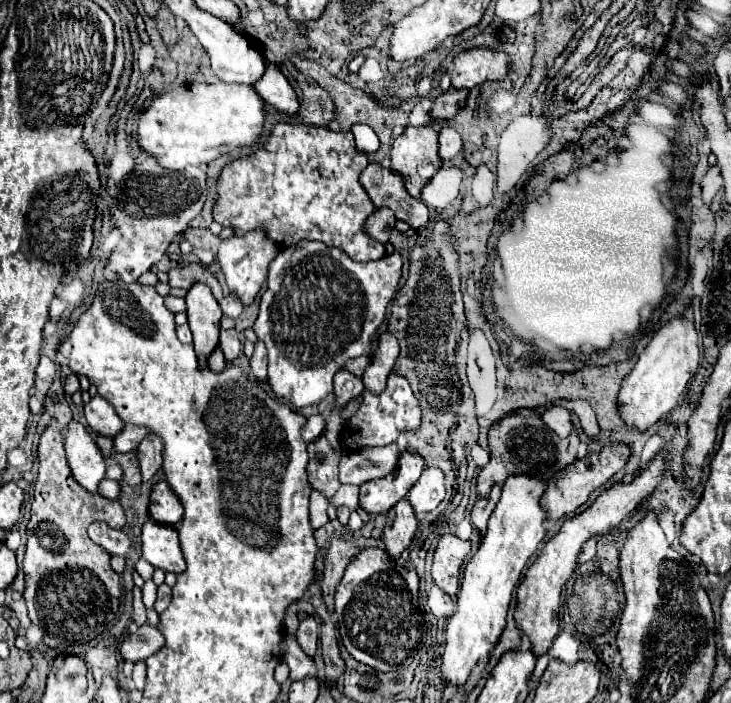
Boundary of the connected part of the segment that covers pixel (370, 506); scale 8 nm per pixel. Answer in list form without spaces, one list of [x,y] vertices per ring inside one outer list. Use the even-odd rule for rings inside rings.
[[[403,452],[403,458],[399,460],[399,470],[395,470],[391,478],[379,478],[379,482],[367,482],[361,486],[361,508],[369,514],[389,512],[419,480],[423,464],[425,462],[421,456]]]

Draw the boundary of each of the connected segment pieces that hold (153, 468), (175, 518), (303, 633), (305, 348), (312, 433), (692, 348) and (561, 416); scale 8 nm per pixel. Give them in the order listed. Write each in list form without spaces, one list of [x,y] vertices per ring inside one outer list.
[[[155,434],[147,436],[137,452],[139,452],[139,466],[141,466],[141,474],[143,474],[143,480],[149,482],[159,470],[161,470],[161,464],[163,464],[163,440]]]
[[[159,480],[153,486],[149,514],[159,524],[177,524],[183,518],[183,506],[165,480]]]
[[[307,616],[305,620],[301,620],[301,622],[299,622],[299,628],[297,628],[297,632],[295,632],[295,638],[297,638],[301,650],[303,650],[309,658],[313,658],[315,648],[317,648],[317,632],[319,632],[319,626],[317,626],[317,622],[315,622],[313,616]]]
[[[299,242],[299,246],[291,246],[287,250],[281,250],[279,256],[271,262],[269,266],[269,278],[267,278],[267,290],[263,292],[261,296],[261,310],[259,310],[259,318],[257,322],[253,324],[253,330],[257,334],[257,338],[261,342],[265,342],[267,346],[267,358],[269,358],[269,374],[267,374],[267,382],[273,390],[273,394],[277,398],[283,398],[287,400],[289,404],[293,404],[297,410],[305,408],[305,406],[313,406],[313,404],[319,404],[331,390],[333,390],[333,376],[337,370],[343,368],[343,364],[349,360],[349,358],[355,358],[355,356],[369,356],[369,344],[371,344],[371,338],[375,334],[375,330],[381,326],[381,322],[385,320],[385,310],[387,310],[387,304],[391,302],[391,298],[395,296],[397,292],[397,286],[399,286],[399,278],[401,278],[401,256],[399,252],[391,254],[391,256],[385,256],[381,260],[375,260],[375,262],[353,262],[343,250],[339,248],[329,248],[329,246],[323,246],[323,242]]]
[[[313,414],[313,416],[307,418],[307,424],[301,428],[301,436],[309,444],[309,442],[313,442],[315,438],[321,436],[323,428],[325,428],[325,418],[321,414]]]
[[[683,314],[661,324],[661,328],[655,332],[651,342],[639,356],[631,374],[623,380],[619,392],[619,412],[623,414],[625,422],[639,430],[645,430],[659,422],[659,418],[677,404],[689,380],[695,376],[699,364],[701,352],[693,318]]]
[[[553,406],[549,410],[543,412],[543,422],[547,428],[551,428],[557,436],[567,438],[571,432],[571,418],[569,418],[569,410],[561,408],[561,406]]]

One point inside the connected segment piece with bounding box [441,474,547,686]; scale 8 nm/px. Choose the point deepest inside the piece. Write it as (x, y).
(516, 528)

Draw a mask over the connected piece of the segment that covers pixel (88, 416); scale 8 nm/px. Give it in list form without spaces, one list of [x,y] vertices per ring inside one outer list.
[[[95,396],[89,404],[85,404],[85,420],[95,434],[109,438],[115,438],[125,426],[125,422],[115,414],[115,408],[101,396]]]

